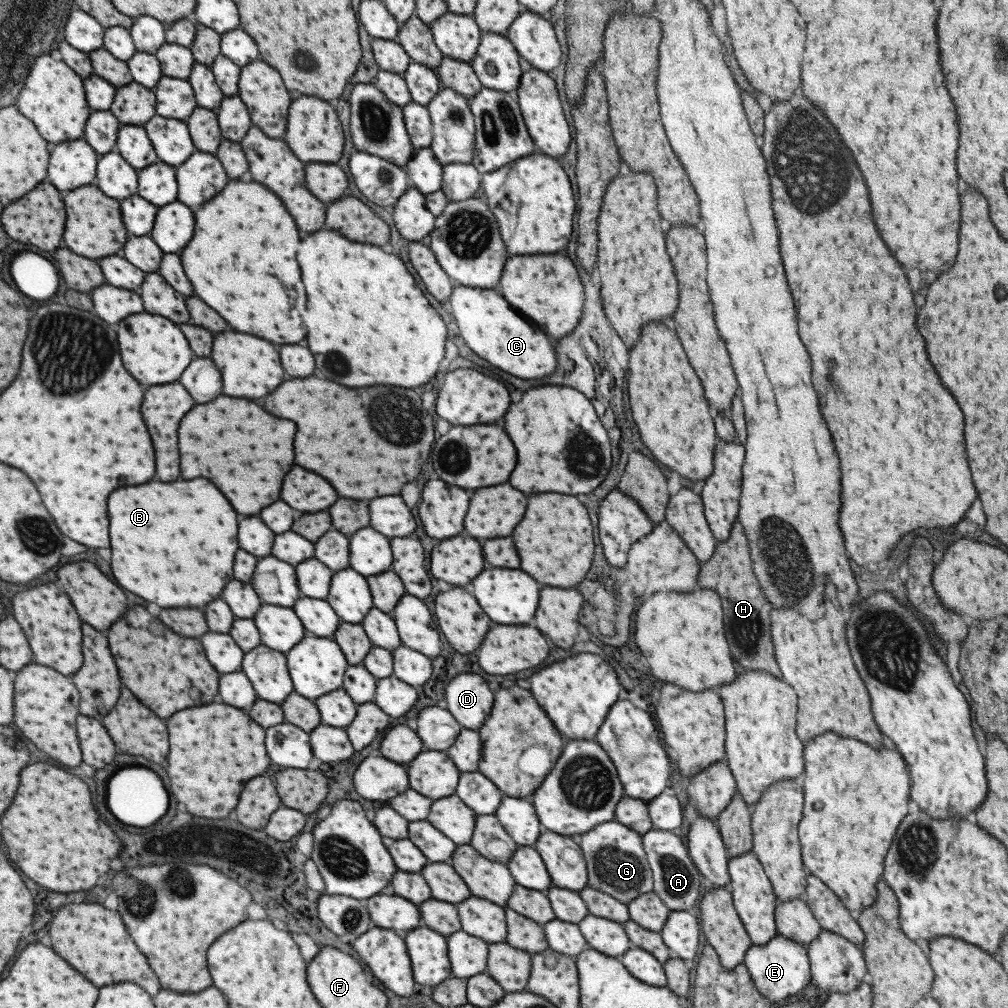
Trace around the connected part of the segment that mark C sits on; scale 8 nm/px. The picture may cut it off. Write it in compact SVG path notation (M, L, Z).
M453 286L447 299L451 316L459 329L458 336L467 342L467 346L479 358L521 380L546 378L555 370L555 354L547 336L531 328L515 310L511 310L511 306L497 289L480 290Z

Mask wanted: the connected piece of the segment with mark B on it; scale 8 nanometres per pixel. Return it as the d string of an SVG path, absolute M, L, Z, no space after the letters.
M205 480L185 482L147 482L129 488L117 488L107 498L111 572L119 586L131 594L159 604L161 608L203 606L217 598L229 580L233 556L237 550L237 514L217 488Z

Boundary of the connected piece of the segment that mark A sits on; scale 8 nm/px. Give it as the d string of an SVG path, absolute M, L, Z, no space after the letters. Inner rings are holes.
M651 829L640 835L653 878L653 892L670 911L687 911L699 896L699 871L689 858L681 838L671 832Z

